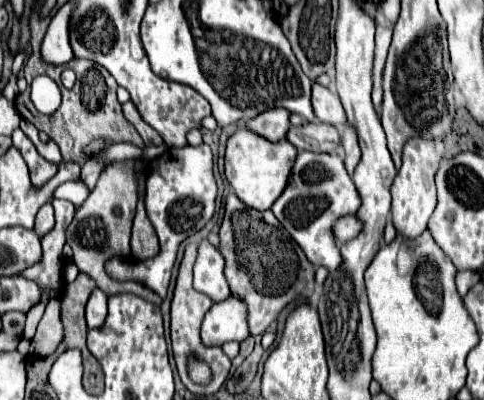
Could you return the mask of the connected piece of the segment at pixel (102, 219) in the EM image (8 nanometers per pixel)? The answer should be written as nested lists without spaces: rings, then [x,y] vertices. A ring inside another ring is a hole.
[[[131,159],[131,161],[115,161],[107,165],[107,169],[101,173],[95,189],[87,197],[87,201],[77,209],[73,223],[67,227],[67,243],[73,249],[73,257],[77,261],[77,267],[81,273],[87,273],[97,287],[113,297],[115,293],[131,293],[137,295],[153,305],[161,305],[161,299],[151,293],[147,287],[137,285],[137,283],[115,283],[113,279],[107,277],[103,265],[109,257],[129,257],[129,237],[131,237],[131,223],[139,199],[139,175],[143,173],[145,163],[143,159]]]

